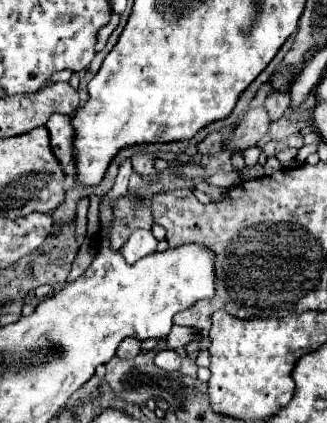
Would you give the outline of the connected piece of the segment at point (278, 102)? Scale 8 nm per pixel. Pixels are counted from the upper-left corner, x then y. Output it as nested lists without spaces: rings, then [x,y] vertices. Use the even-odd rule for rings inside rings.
[[[270,93],[266,97],[266,101],[264,101],[264,107],[266,107],[268,115],[270,115],[270,121],[278,121],[286,113],[288,105],[290,105],[290,93],[286,93],[286,95]]]

